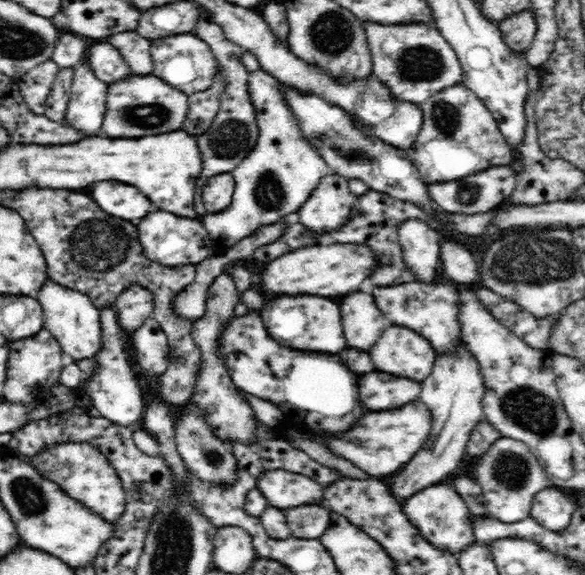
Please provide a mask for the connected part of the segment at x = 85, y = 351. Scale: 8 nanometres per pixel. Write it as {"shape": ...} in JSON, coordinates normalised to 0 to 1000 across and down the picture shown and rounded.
{"shape":[[[85,483],[60,515],[68,520],[70,536],[75,537],[75,569],[101,593],[116,626],[145,626],[171,616],[178,605],[171,537],[152,515],[92,492]]]}

